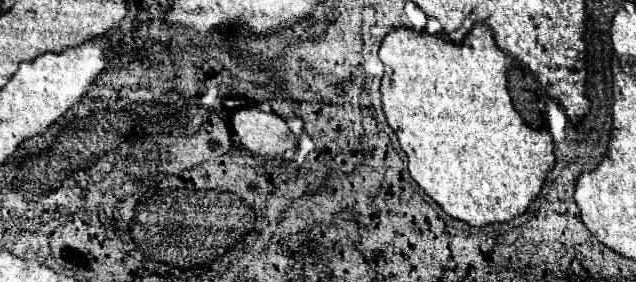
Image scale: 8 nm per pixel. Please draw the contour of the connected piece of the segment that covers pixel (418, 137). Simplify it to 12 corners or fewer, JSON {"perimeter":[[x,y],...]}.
{"perimeter":[[487,23],[379,47],[409,173],[481,227],[553,167],[547,95]]}

